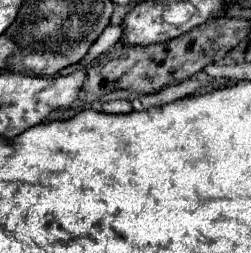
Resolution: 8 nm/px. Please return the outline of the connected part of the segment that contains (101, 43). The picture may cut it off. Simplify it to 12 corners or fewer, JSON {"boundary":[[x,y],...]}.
{"boundary":[[108,26],[80,64],[106,54],[122,36],[120,26]]}

